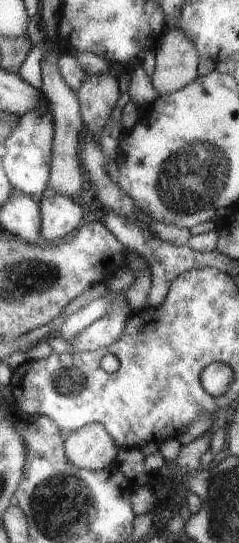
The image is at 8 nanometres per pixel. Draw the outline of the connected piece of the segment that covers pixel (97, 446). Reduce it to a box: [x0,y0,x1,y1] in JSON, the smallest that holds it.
[63,422,119,471]

